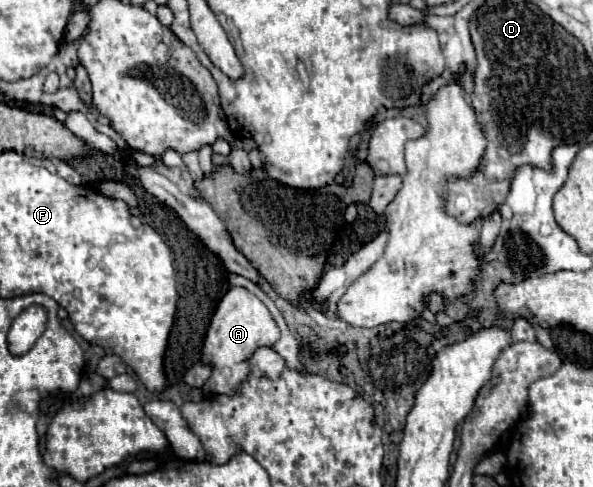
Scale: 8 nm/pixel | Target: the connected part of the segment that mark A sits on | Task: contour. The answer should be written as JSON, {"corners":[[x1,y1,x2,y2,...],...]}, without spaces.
{"corners":[[232,287,222,297,210,321,210,327,206,331,206,339,202,347,202,361,206,361,206,365,212,367,212,375,210,375,210,381,202,389,212,395,236,393,238,385,246,379,250,371,246,365,252,353,260,347,272,347,278,341,278,337,280,337,280,329,270,317,266,305,244,287]]}

